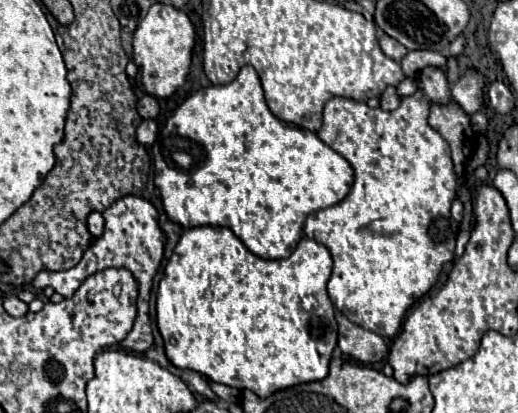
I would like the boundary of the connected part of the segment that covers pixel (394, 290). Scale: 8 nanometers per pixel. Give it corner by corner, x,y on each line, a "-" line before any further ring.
418,89
414,95
404,97
400,107
396,111
382,111
378,109
370,109
366,103
360,101
352,101
352,99
344,99
344,97
334,97
324,105
324,123
322,129
316,133
326,145
330,145
336,153
340,153
354,169
354,185
352,191
336,205
320,209
312,215
308,215
306,223
304,223
304,233
308,239
314,239
318,243
322,243
332,259
334,259
334,269
332,269
332,277
328,281
328,295
332,299
332,303
356,325
378,333
380,337
394,337
400,327
402,327
402,319
406,315
406,311
412,307
414,301
418,301
424,293
428,293
428,289
436,283
442,265
450,263
454,259
454,245
456,245
456,223
450,215
450,205
456,197
456,189
458,189
458,177
454,175
452,169
452,159
450,159
450,147
448,143
428,125
428,109
430,109
430,101
424,97
424,93

